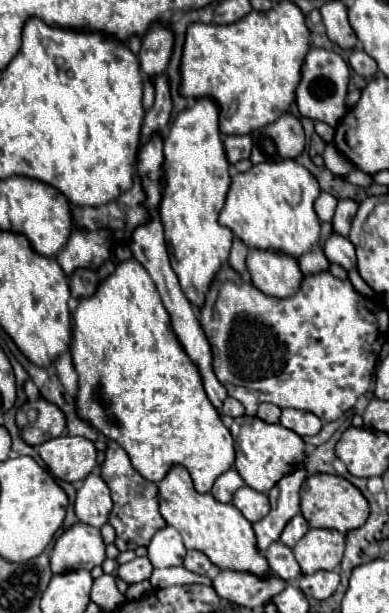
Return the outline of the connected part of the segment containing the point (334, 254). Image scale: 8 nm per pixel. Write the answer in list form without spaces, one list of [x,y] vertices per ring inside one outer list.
[[[332,234],[324,244],[324,254],[330,262],[340,264],[344,270],[350,270],[356,266],[356,250],[352,242],[340,234]]]

